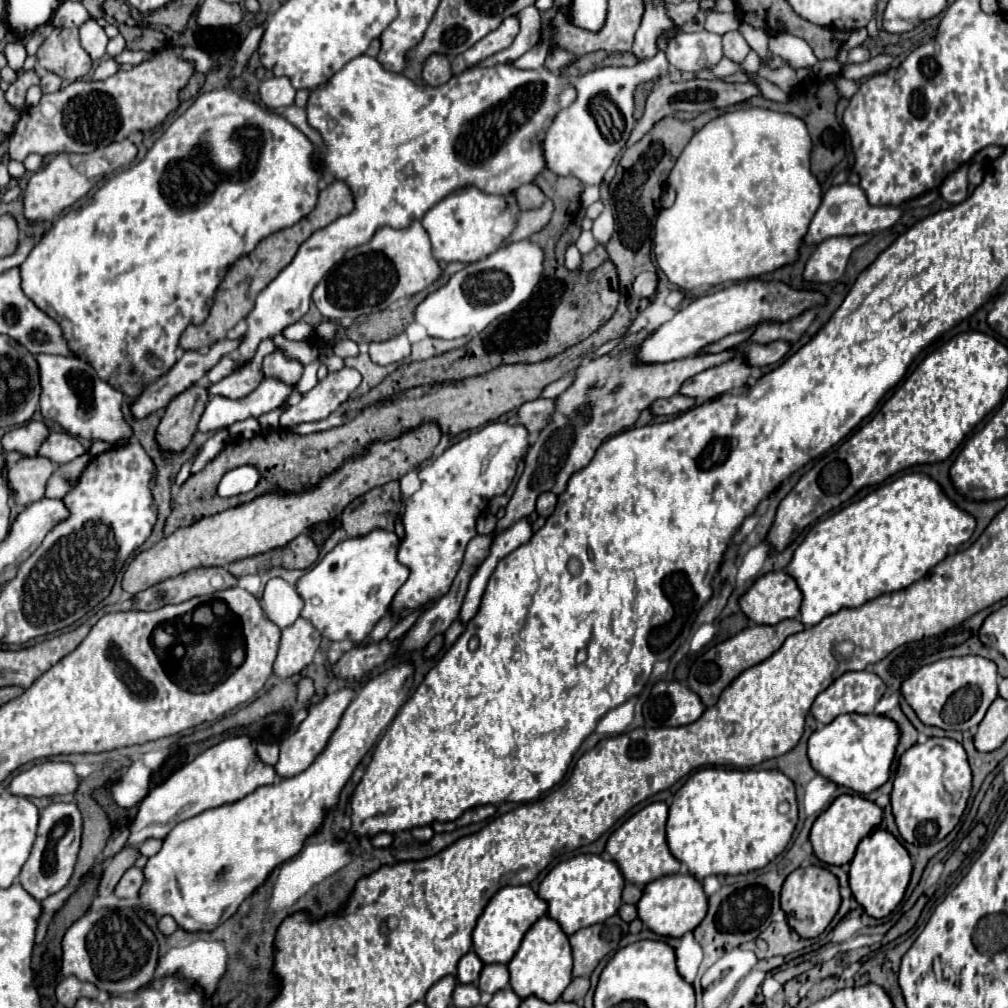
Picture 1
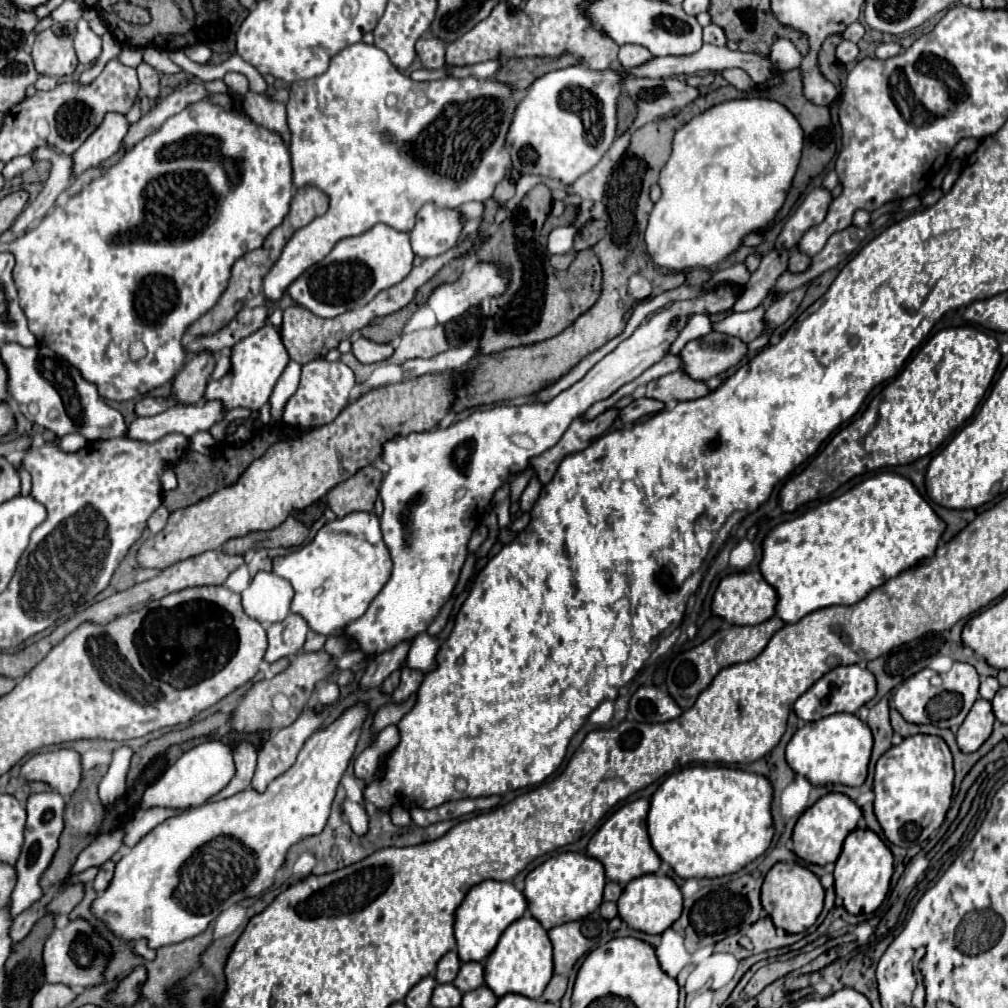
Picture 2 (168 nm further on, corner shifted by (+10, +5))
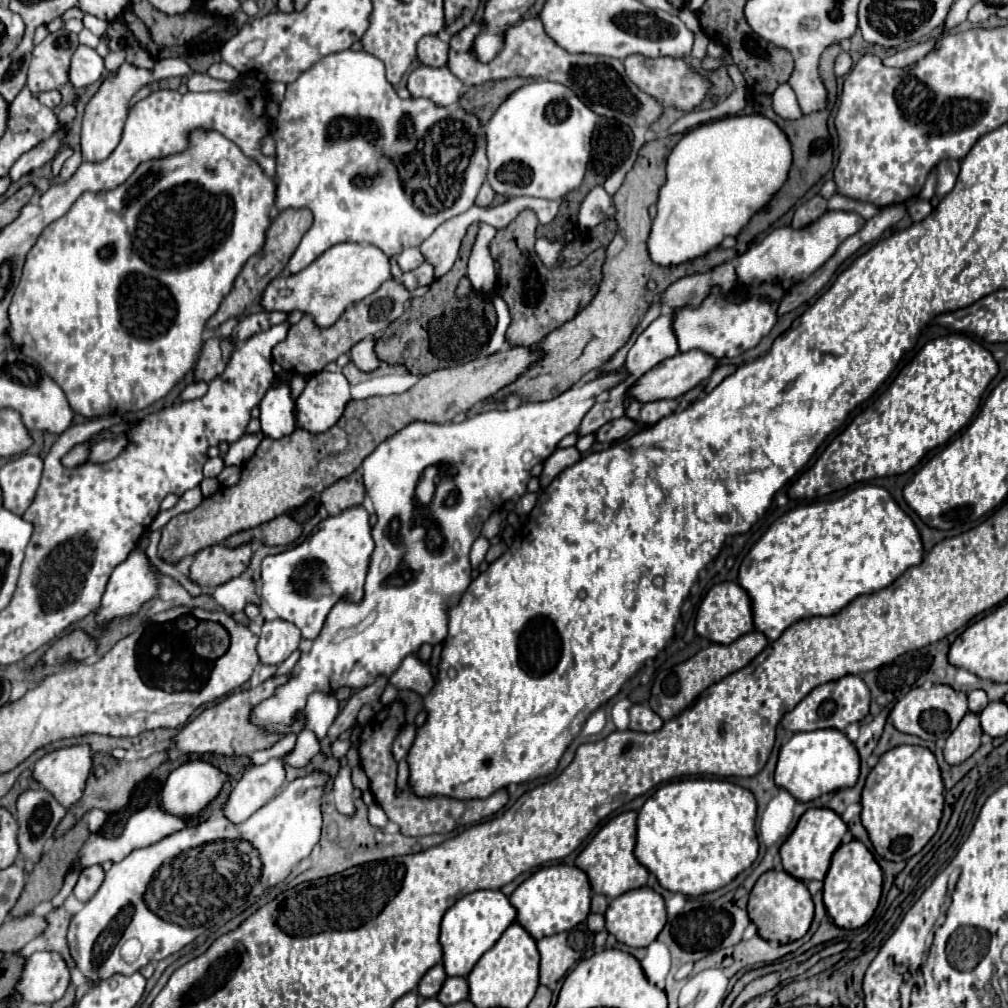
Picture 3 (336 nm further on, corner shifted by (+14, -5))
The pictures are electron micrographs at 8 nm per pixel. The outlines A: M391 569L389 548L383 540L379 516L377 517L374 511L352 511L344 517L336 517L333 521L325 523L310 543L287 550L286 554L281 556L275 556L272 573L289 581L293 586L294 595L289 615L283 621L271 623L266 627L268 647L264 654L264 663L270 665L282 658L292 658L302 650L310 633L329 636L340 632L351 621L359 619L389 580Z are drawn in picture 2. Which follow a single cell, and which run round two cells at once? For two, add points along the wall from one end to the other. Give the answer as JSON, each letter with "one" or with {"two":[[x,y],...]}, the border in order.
{"A":{"two":[[290,612],[296,612],[307,623],[311,632]]}}

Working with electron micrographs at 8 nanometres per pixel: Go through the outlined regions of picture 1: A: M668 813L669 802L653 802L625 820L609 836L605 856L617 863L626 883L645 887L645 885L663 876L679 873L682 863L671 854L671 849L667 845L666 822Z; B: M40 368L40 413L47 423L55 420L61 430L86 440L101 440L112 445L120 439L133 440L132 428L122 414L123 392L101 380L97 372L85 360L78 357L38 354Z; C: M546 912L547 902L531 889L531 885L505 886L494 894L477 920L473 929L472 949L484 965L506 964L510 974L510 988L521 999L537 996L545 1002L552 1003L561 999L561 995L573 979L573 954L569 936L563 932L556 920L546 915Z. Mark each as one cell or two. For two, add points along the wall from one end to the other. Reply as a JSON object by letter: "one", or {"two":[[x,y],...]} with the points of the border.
{"A":"one","B":"one","C":{"two":[[545,915],[524,934],[518,948],[506,965]]}}

